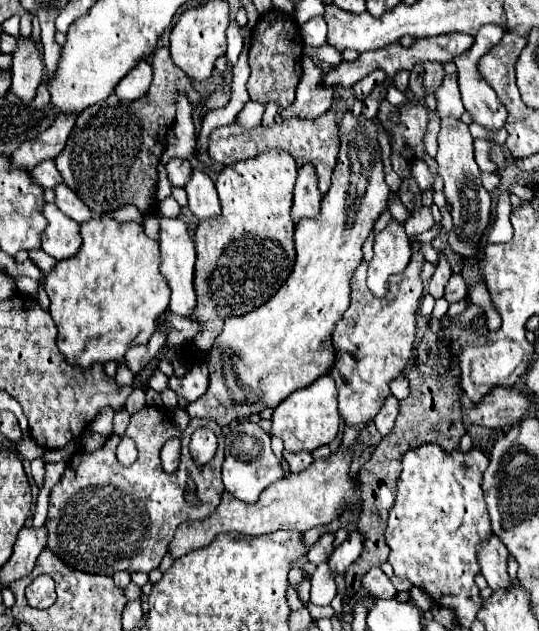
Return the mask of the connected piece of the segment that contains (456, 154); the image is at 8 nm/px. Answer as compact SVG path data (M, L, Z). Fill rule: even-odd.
M455 117L441 119L439 131L439 153L437 153L437 173L445 181L445 197L451 201L453 209L453 231L449 233L451 249L461 257L473 257L479 251L479 239L489 223L491 215L491 195L481 185L481 171L473 159L473 137L469 127Z

